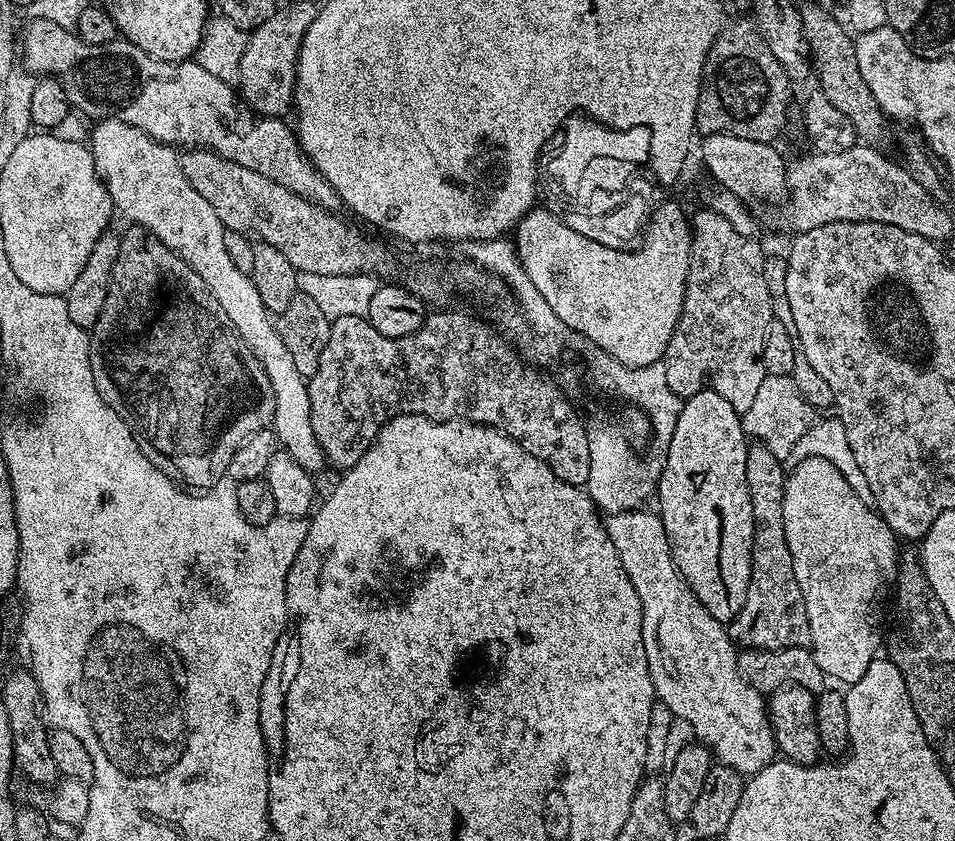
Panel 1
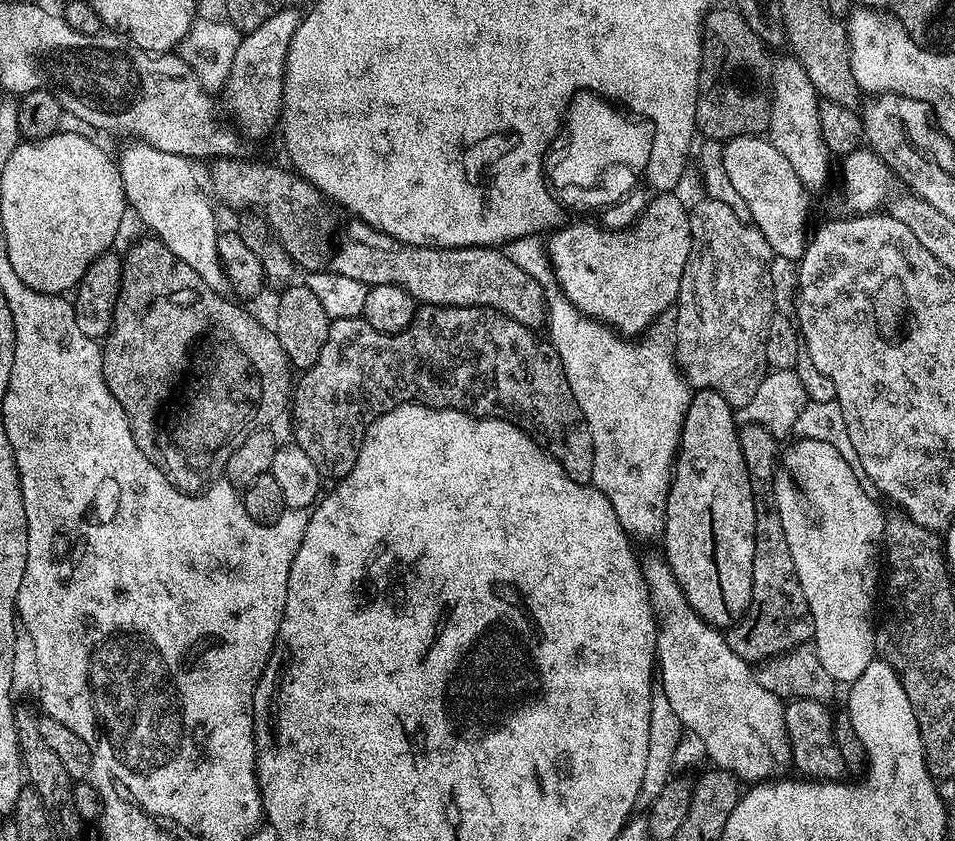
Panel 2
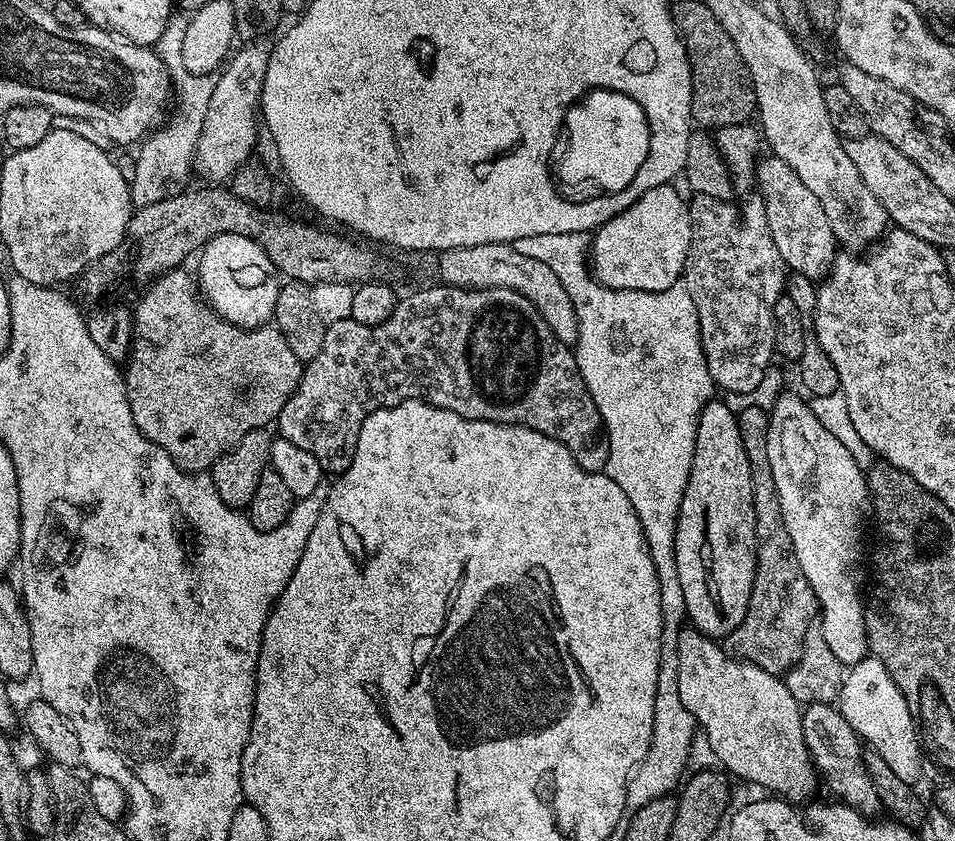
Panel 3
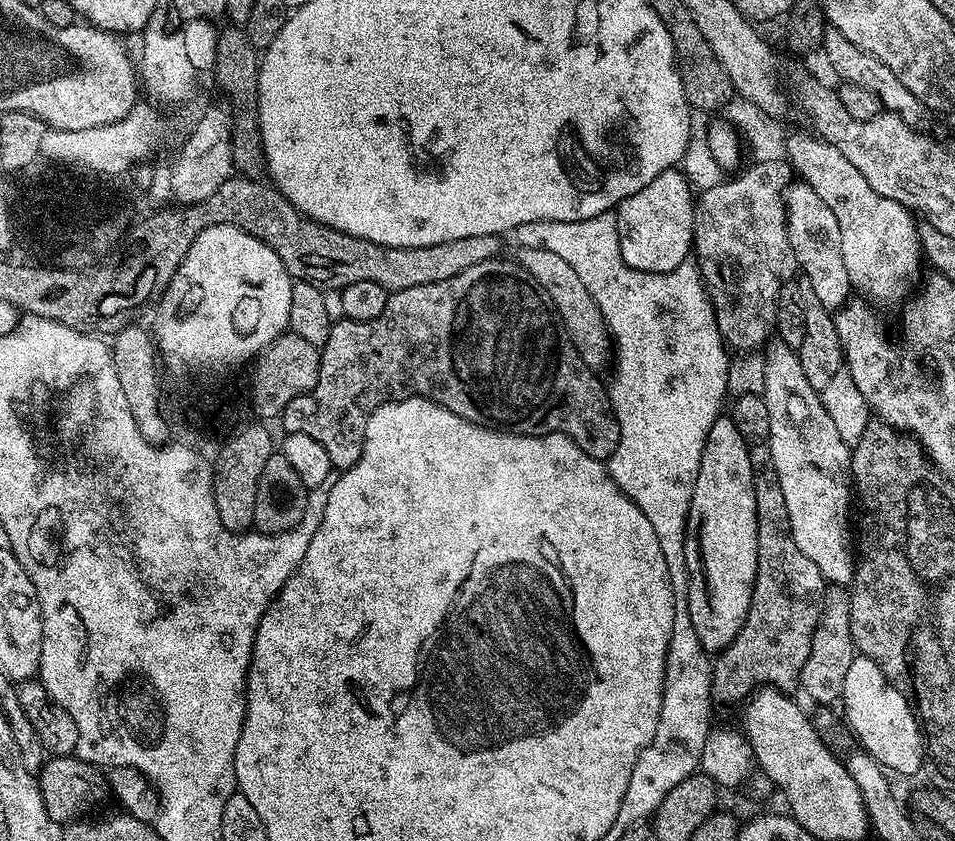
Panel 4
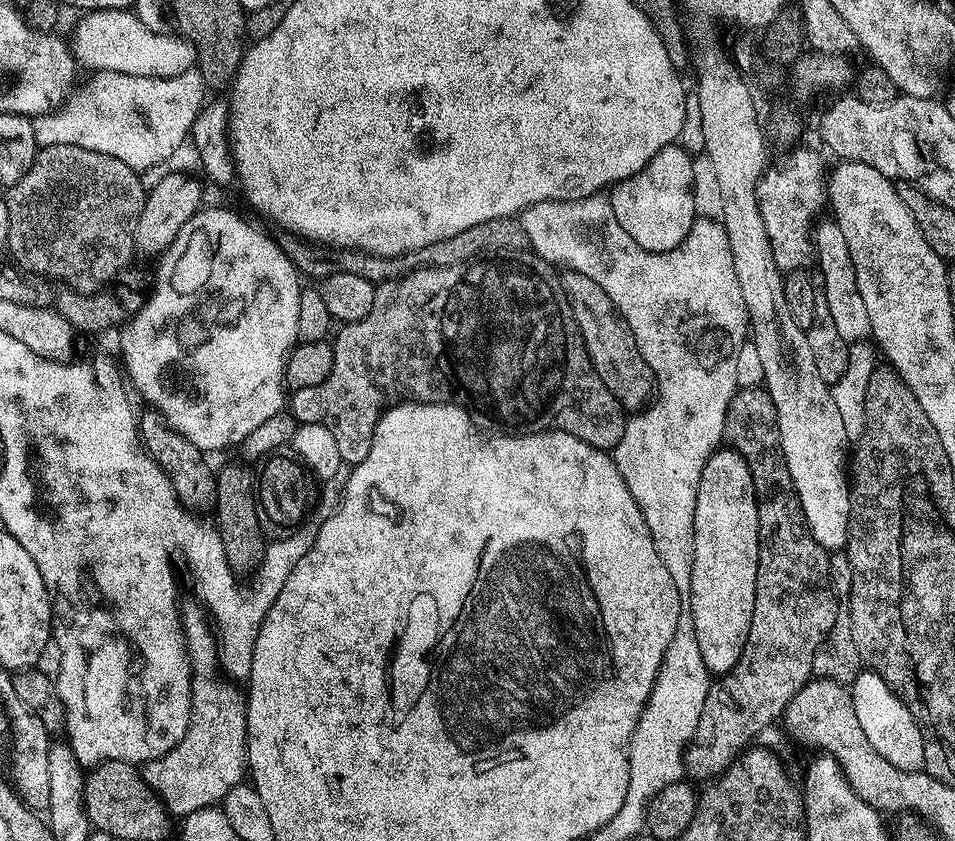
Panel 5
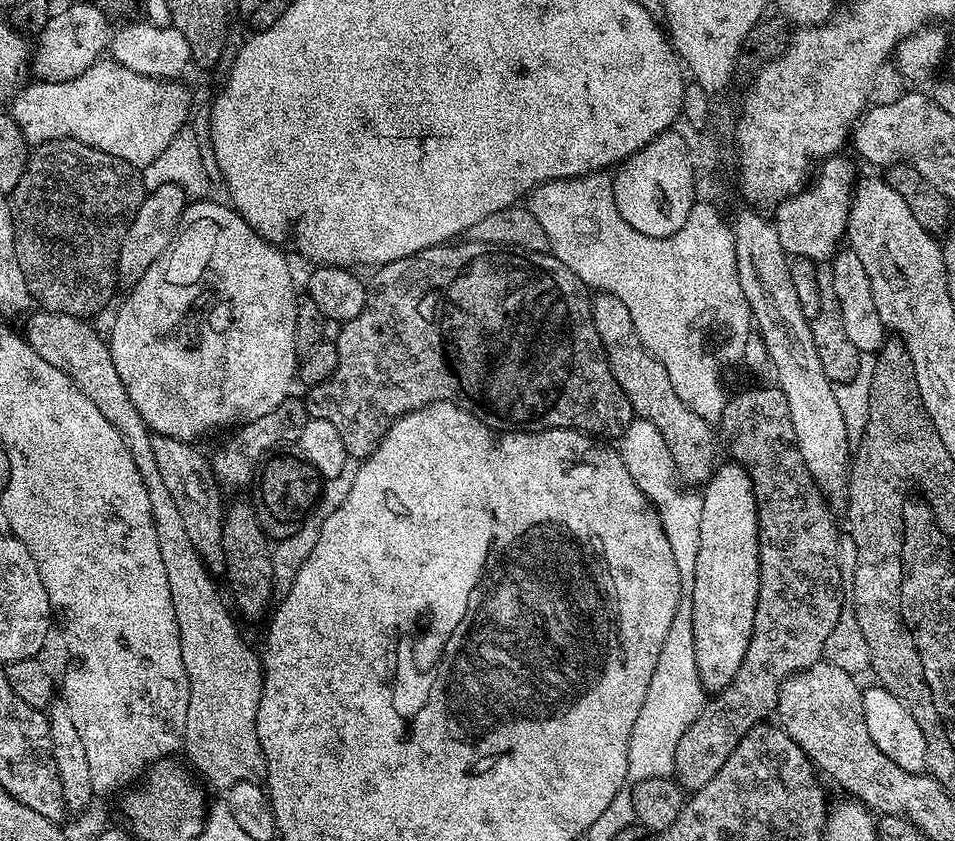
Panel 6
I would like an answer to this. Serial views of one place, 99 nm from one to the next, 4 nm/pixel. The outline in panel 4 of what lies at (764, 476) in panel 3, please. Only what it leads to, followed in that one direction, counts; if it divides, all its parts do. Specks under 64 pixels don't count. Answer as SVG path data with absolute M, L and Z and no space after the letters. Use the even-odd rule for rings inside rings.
M763 395L735 397L730 404L730 415L748 444L752 463L758 522L758 570L746 622L742 630L738 630L738 638L715 657L712 665L712 699L717 705L739 705L761 686L792 690L799 685L802 666L806 666L806 658L810 658L810 646L826 595L822 570L798 550L798 542L794 542L792 531L788 529L786 498L782 498L782 486L772 465L768 445L770 414Z

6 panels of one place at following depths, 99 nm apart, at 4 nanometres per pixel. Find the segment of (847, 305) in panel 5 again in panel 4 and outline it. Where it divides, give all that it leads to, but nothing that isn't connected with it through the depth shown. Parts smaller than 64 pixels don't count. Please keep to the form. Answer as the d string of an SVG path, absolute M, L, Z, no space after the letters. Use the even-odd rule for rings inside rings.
M793 182L784 193L784 215L788 218L788 244L794 250L799 271L804 272L807 287L818 294L818 302L829 310L839 310L848 303L854 289L850 274L846 274L846 262L842 259L842 234L838 230L838 218L834 218L830 206L814 194L809 184Z

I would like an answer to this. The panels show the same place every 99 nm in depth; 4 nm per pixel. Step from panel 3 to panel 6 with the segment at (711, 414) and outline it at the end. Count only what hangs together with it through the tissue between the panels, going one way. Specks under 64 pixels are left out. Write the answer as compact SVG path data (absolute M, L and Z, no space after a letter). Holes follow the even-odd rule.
M735 462L717 463L712 469L712 476L703 485L700 501L702 502L702 534L698 538L698 567L694 569L694 676L702 685L705 693L715 694L734 682L734 674L738 674L738 666L742 666L742 658L746 658L746 646L750 646L750 634L754 630L754 610L758 602L760 589L760 543L758 542L758 514L756 499L752 493L752 483L748 471Z

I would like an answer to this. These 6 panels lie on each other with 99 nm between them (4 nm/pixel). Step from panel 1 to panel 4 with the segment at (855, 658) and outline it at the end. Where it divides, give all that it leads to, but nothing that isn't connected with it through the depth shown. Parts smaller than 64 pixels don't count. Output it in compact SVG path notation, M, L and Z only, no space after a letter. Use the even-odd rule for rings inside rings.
M772 342L763 353L764 391L766 410L770 414L768 445L772 455L772 465L782 486L782 498L786 498L788 529L792 531L798 550L822 570L825 581L832 586L848 586L856 570L854 559L854 532L848 529L848 511L854 508L854 485L852 483L852 449L842 442L838 429L834 426L826 406L822 406L820 393L810 386L806 374L802 374L802 362L797 349L783 342Z

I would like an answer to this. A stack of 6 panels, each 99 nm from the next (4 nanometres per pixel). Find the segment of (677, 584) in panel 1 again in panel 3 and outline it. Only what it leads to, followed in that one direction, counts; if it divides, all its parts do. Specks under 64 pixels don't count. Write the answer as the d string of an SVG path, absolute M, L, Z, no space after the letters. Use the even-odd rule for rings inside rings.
M685 626L680 629L680 637L676 643L676 649L678 650L678 694L682 698L682 704L690 710L692 717L696 719L699 731L704 732L706 738L710 738L710 746L714 746L714 754L716 755L717 761L721 765L725 764L723 767L733 777L735 777L734 775L745 776L750 783L757 784L760 788L769 788L772 791L769 793L775 794L777 797L783 798L797 806L803 805L803 800L808 800L815 794L816 784L818 788L818 773L816 771L816 765L813 764L810 754L806 750L806 742L802 734L802 704L795 700L793 694L790 694L790 690L784 685L783 679L780 676L770 674L753 664L745 664L743 660L729 656L721 645L719 648L716 644L719 643L713 637L703 636L702 633L696 631L691 626Z

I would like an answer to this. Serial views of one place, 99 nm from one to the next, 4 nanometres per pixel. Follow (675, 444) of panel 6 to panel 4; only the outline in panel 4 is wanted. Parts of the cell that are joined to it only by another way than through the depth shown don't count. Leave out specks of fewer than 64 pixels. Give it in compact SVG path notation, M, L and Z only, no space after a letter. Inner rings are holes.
M520 248L515 253L514 259L521 268L526 269L529 276L540 285L548 299L552 302L552 307L556 309L556 314L560 318L561 324L567 332L570 342L576 348L581 360L593 370L600 370L604 363L609 363L610 353L614 348L614 341L608 335L608 328L604 325L602 310L598 310L598 302L586 290L586 285L578 274L563 258L558 258L558 254L553 254L551 250L530 250Z

